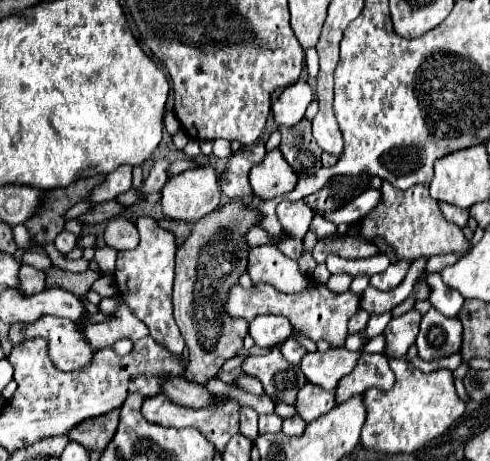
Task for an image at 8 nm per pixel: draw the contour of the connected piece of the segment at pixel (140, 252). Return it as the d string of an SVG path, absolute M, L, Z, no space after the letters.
M139 217L135 223L141 235L139 245L131 251L119 251L117 255L117 269L129 269L127 285L123 287L125 297L129 297L129 307L133 309L133 313L137 313L137 317L141 317L141 321L145 321L145 325L149 327L151 337L157 343L165 345L171 353L181 355L185 341L173 319L173 299L171 299L173 279L175 279L175 253L177 253L175 237L169 231L161 229L157 221L151 217Z

